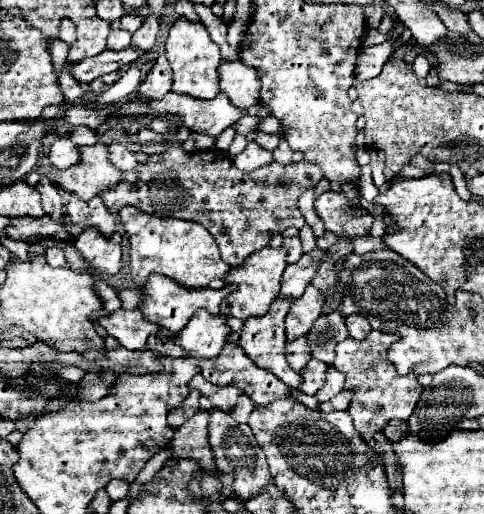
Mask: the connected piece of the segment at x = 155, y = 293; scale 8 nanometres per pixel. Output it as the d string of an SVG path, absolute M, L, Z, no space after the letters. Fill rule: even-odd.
M149 275L147 283L141 287L143 299L139 303L139 311L143 313L145 319L149 319L151 323L157 323L159 327L169 329L173 335L177 335L177 331L181 331L187 321L193 317L193 313L198 309L207 309L209 313L219 313L219 303L229 295L229 289L183 289L177 283L173 283L173 279L167 279L163 275Z

